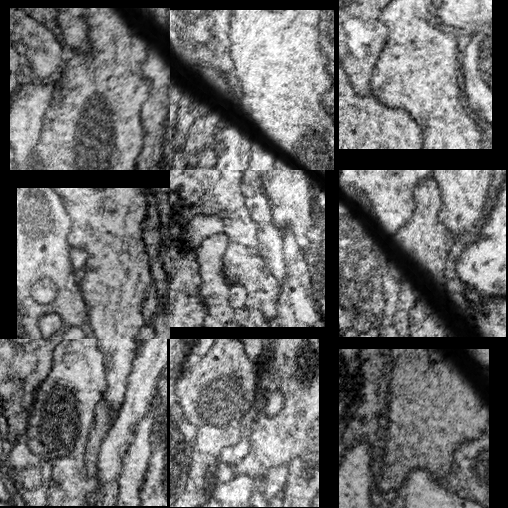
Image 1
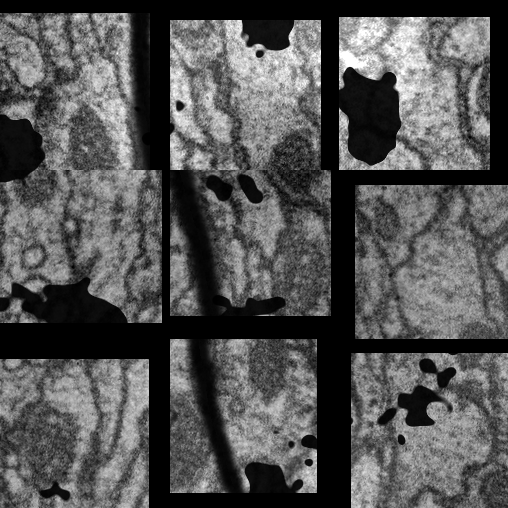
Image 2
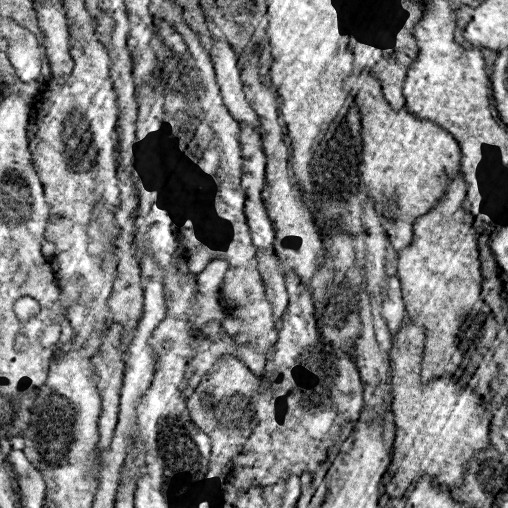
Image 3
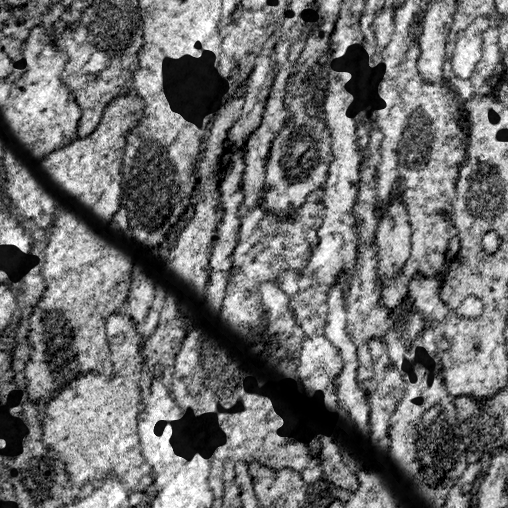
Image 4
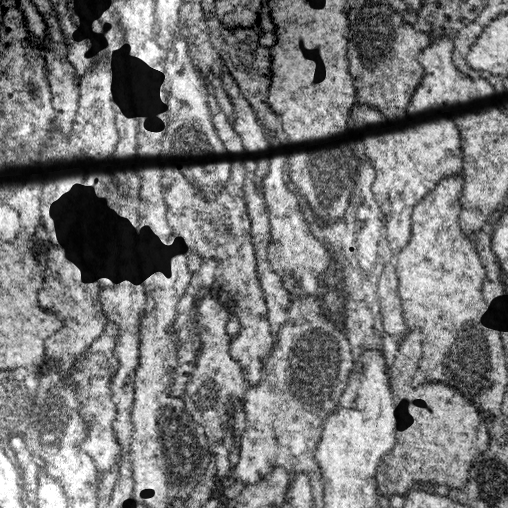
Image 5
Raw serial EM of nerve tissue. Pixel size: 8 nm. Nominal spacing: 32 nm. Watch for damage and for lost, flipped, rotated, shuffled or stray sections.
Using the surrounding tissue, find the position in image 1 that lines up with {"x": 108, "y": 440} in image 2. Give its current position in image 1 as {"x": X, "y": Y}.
{"x": 114, "y": 414}

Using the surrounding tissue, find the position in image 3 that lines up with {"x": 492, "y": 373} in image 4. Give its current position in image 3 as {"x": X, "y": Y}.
{"x": 3, "y": 368}

